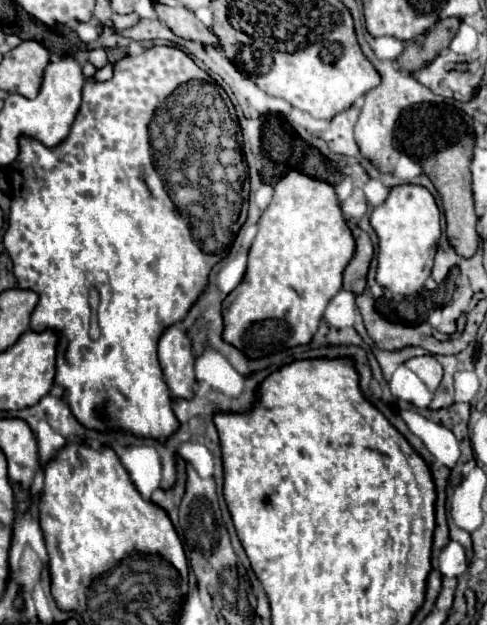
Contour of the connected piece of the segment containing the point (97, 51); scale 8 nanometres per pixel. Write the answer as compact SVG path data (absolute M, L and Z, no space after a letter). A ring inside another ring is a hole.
M92 48L92 50L88 52L88 60L90 60L96 68L102 68L102 66L108 62L106 50L104 50L104 48Z

